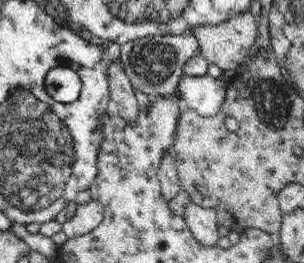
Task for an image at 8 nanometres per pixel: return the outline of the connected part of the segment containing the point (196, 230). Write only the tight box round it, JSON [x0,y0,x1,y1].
[184,202,221,247]

